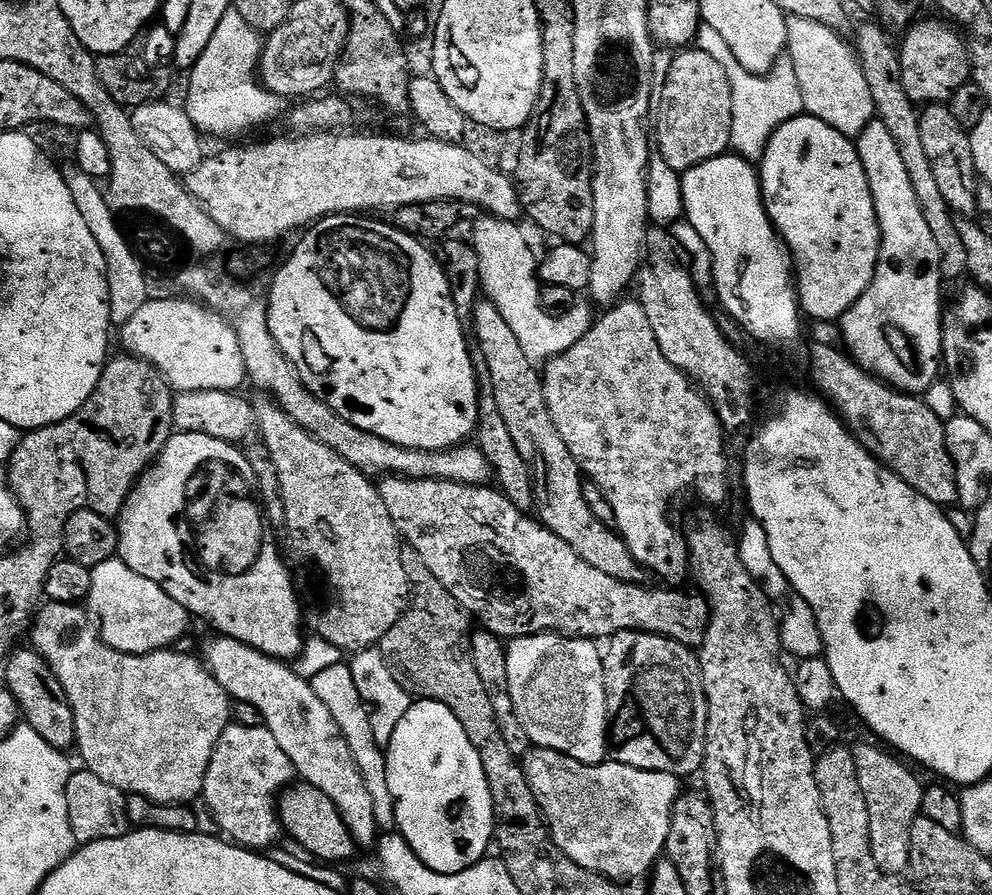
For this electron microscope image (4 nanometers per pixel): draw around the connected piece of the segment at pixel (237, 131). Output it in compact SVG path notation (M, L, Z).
M236 7L222 14L210 46L202 50L202 58L190 69L192 77L188 80L186 111L190 122L205 137L240 136L259 124L270 123L279 114L281 97L268 91L258 79L261 51L261 33L248 25Z

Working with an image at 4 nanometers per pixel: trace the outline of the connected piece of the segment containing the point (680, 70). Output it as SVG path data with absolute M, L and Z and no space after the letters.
M699 50L677 51L665 76L668 77L664 80L664 89L658 92L654 137L667 165L683 174L729 151L732 142L732 87L726 70L722 70L722 66L718 66L710 54Z

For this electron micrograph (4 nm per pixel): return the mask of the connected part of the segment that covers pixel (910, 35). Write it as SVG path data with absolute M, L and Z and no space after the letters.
M923 20L913 23L903 33L904 45L899 45L902 83L915 105L944 104L962 85L971 81L970 48L967 43L964 45L965 37L955 27L947 23L935 24L932 20Z

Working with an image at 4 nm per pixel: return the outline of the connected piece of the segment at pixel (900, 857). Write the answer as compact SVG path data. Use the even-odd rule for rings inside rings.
M854 744L852 748L858 786L866 799L867 814L870 817L871 856L880 872L887 876L900 876L909 866L913 822L921 815L925 787L909 765L902 765L903 761L893 753L883 751L870 744Z

